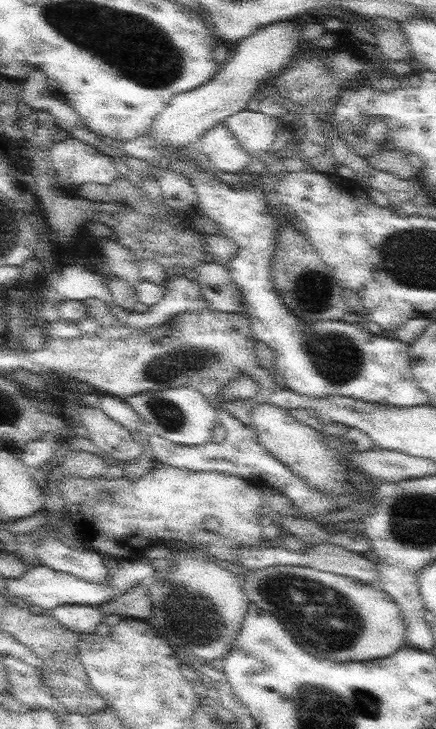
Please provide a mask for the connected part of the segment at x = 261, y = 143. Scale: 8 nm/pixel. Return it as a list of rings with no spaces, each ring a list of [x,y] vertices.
[[[241,110],[228,117],[227,125],[236,135],[241,147],[255,159],[262,158],[272,148],[279,123],[275,117],[252,110]]]

